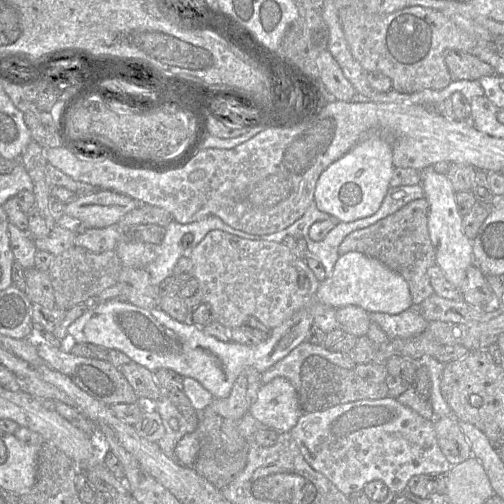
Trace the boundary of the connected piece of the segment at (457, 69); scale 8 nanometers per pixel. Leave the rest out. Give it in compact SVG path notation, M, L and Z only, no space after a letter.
M447 51L445 63L452 81L478 80L496 74L491 65L463 51Z

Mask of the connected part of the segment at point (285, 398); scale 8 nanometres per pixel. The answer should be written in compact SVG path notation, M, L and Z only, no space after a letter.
M276 377L258 390L249 414L277 433L290 432L303 414L298 394L284 377Z

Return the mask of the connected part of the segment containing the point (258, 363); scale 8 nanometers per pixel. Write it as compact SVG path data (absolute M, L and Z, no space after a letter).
M92 302L90 307L67 329L77 343L91 343L108 350L119 350L131 361L154 372L169 369L182 377L197 380L214 399L225 398L232 390L237 377L247 368L254 368L260 374L286 357L294 348L308 341L313 325L310 310L300 309L281 325L271 331L265 341L249 346L232 341L222 342L207 335L202 328L191 323L182 323L158 306L151 309L137 307L129 302Z

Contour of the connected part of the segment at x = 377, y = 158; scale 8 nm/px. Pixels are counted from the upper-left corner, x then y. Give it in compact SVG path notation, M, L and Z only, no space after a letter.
M373 131L363 136L346 154L320 174L315 187L314 203L318 210L343 223L371 216L380 208L390 188L394 169L390 135L381 131Z

